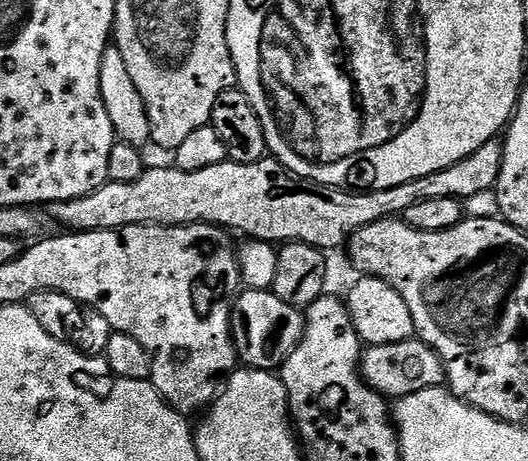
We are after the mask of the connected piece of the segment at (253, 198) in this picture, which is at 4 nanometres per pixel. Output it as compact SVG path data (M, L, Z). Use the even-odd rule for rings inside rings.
M495 138L480 146L480 150L476 150L468 158L460 158L460 162L448 166L442 172L424 174L424 178L416 178L412 182L404 182L404 186L392 186L392 190L379 192L351 192L344 188L324 186L315 180L305 180L295 172L288 171L281 162L273 158L259 160L256 164L227 162L195 172L185 172L176 166L150 166L140 178L136 178L136 182L107 182L84 198L49 205L48 214L55 224L75 232L99 232L133 224L212 224L235 233L243 232L243 237L246 238L267 242L299 240L323 250L331 250L330 248L338 248L341 244L343 247L364 226L377 220L401 217L420 202L429 202L436 198L456 198L464 202L472 198L472 194L495 191L502 166L502 143L501 139Z

